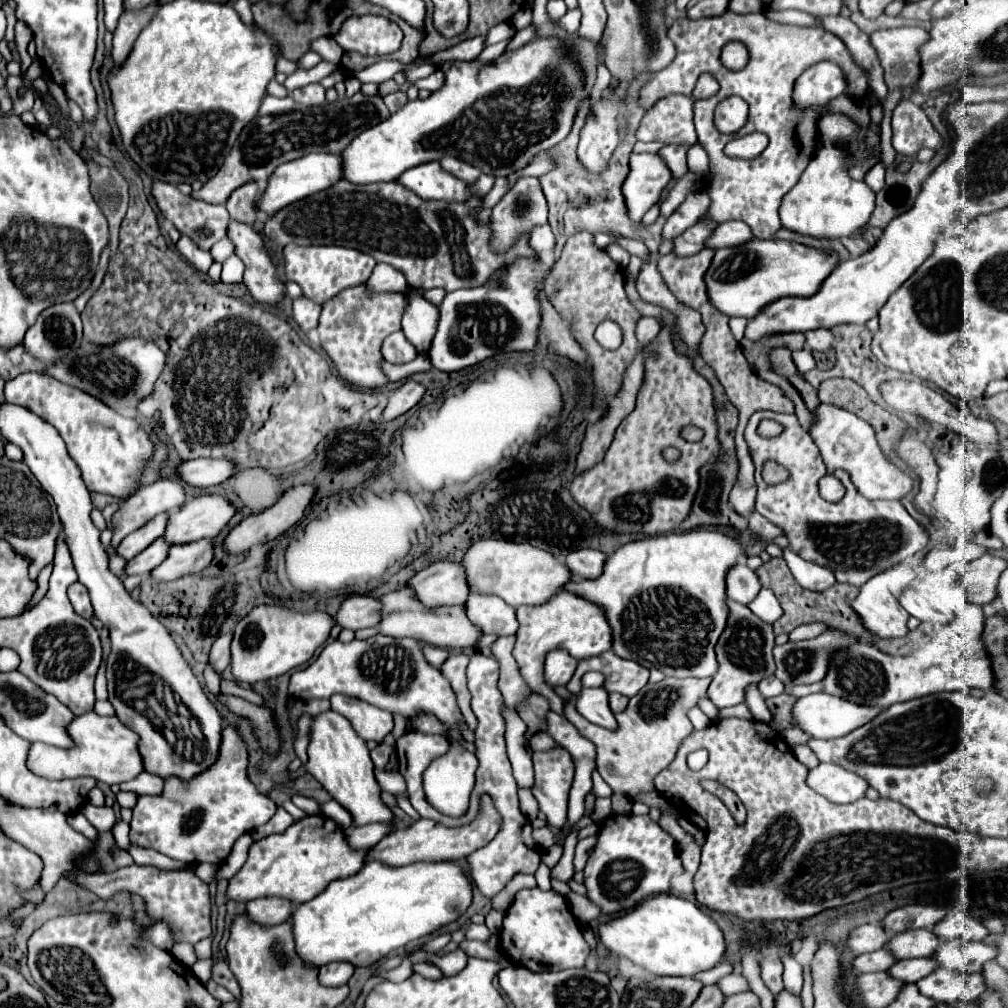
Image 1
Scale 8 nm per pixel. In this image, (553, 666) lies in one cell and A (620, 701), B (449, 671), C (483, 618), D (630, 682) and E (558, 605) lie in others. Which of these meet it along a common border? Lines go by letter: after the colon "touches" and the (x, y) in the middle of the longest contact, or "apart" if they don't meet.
A: apart
B: apart
C: apart
D: touches (573, 673)
E: touches (545, 661)

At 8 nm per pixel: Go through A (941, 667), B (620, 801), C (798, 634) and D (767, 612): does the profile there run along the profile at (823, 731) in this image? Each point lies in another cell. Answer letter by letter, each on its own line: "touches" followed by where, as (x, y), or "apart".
A: touches (843, 698)
B: apart
C: apart
D: apart

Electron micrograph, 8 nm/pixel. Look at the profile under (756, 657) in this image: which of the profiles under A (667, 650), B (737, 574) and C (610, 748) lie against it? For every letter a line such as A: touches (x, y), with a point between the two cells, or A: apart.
A: touches (720, 636)
B: touches (737, 601)
C: touches (708, 686)

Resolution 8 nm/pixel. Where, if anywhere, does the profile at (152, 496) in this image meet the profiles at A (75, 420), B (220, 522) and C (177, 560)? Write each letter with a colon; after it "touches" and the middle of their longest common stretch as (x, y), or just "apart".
A: touches (129, 495)
B: touches (179, 507)
C: apart

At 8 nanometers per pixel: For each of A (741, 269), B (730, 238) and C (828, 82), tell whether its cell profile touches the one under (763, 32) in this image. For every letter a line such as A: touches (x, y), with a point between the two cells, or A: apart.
A: touches (762, 238)
B: touches (740, 221)
C: touches (809, 67)

